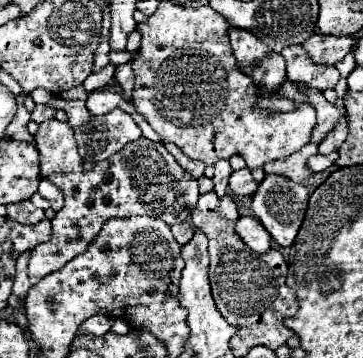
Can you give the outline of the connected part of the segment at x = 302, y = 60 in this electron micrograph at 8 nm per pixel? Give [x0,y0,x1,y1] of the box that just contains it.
[282,46,340,92]

